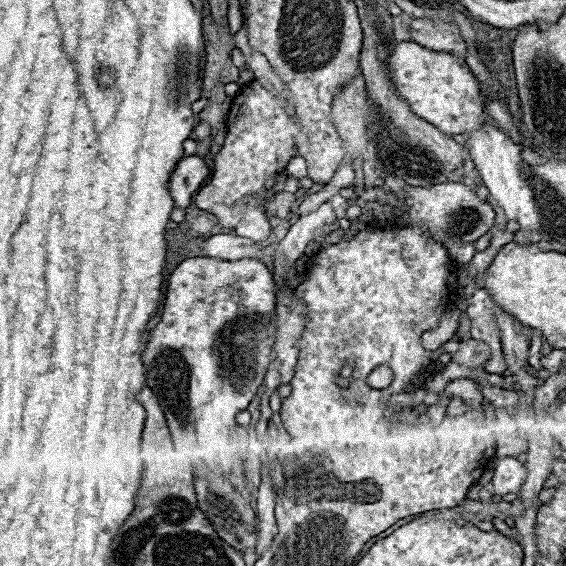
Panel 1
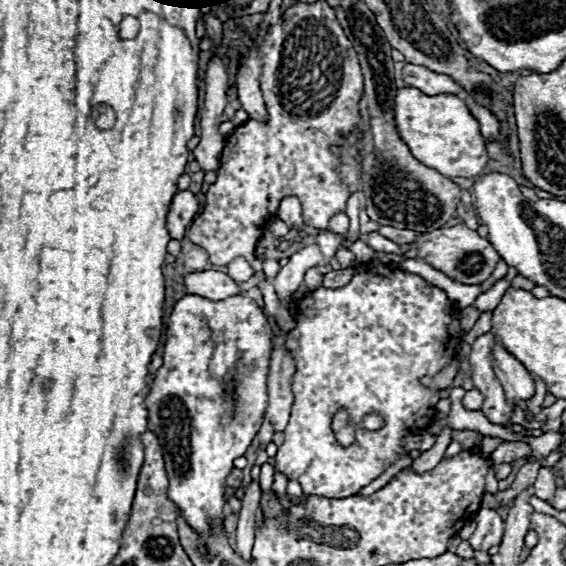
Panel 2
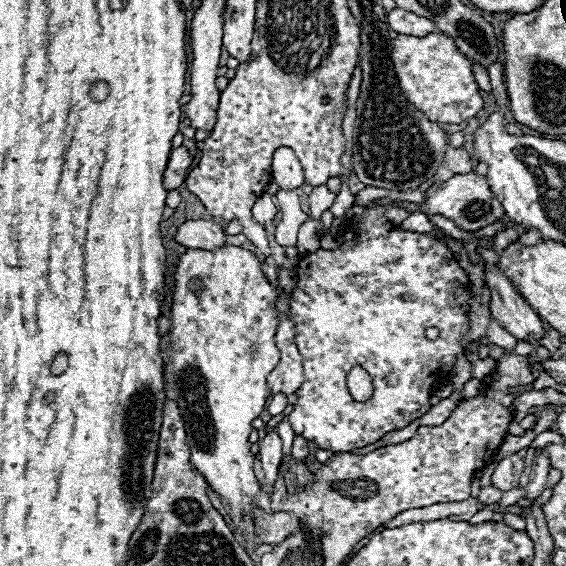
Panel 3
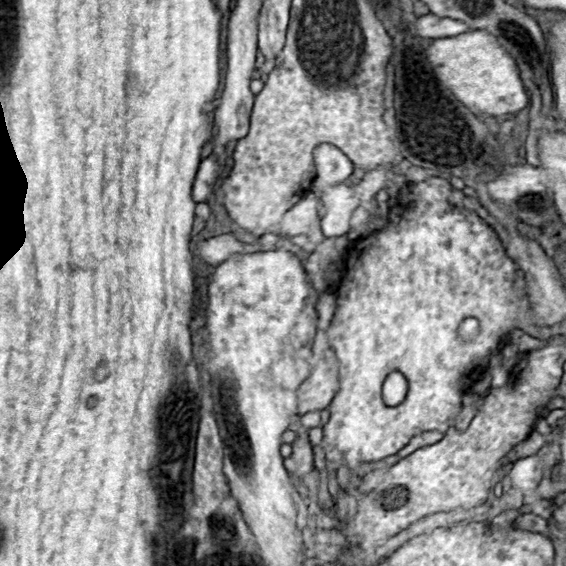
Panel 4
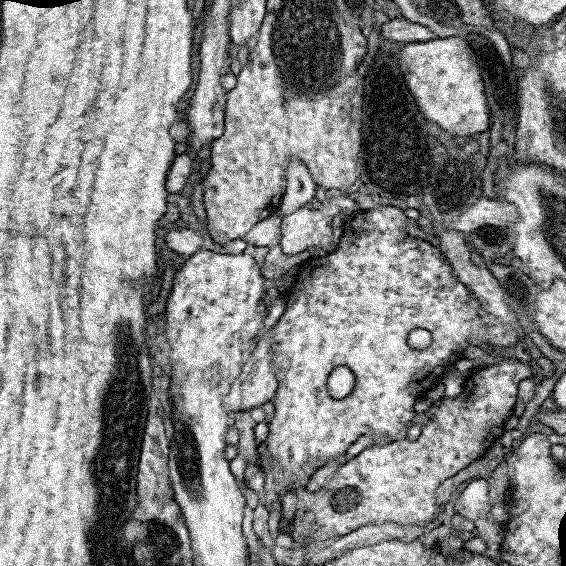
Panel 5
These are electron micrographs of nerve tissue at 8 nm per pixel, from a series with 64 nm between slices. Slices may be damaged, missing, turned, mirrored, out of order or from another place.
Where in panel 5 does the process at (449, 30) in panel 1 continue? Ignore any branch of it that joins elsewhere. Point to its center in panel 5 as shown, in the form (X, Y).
(395, 31)

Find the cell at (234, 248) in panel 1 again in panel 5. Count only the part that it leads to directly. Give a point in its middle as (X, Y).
(183, 242)

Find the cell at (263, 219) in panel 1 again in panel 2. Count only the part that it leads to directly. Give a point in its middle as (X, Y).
(241, 270)

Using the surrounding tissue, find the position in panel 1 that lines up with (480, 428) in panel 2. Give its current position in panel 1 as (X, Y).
(480, 379)

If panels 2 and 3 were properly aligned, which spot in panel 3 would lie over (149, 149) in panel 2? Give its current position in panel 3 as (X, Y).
(145, 114)

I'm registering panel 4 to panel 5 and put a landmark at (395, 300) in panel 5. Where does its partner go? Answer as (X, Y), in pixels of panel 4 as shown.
(446, 286)

